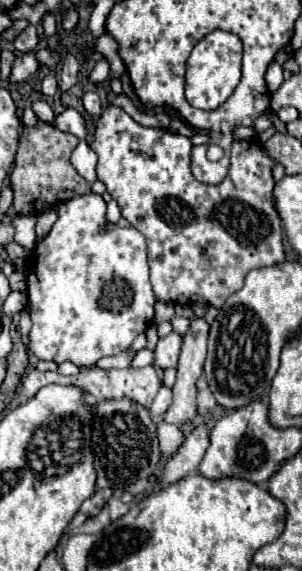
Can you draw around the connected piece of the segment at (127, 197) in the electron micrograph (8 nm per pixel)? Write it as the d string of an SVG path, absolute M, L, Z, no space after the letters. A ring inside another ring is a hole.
M108 105L104 109L104 113L100 115L98 123L96 123L96 143L92 141L90 147L96 151L98 155L98 165L96 165L96 173L98 179L106 185L108 193L112 195L112 199L120 205L122 217L126 217L130 221L130 225L134 229L138 229L148 245L148 267L150 267L150 283L154 289L154 295L158 301L166 301L166 303L180 303L180 305L192 305L192 303L206 303L206 305L214 305L214 307L222 307L224 301L236 293L242 285L244 285L244 277L248 271L258 269L258 267L272 267L278 263L284 263L284 247L282 247L282 225L280 225L280 217L274 209L274 199L272 199L272 189L274 189L274 179L272 179L272 167L274 161L262 151L258 141L234 141L232 143L232 155L230 155L230 171L226 175L226 179L220 185L204 185L200 181L194 179L192 171L190 171L190 149L192 143L188 137L168 131L168 129L148 129L138 125L128 113L124 113L120 107L116 105Z

